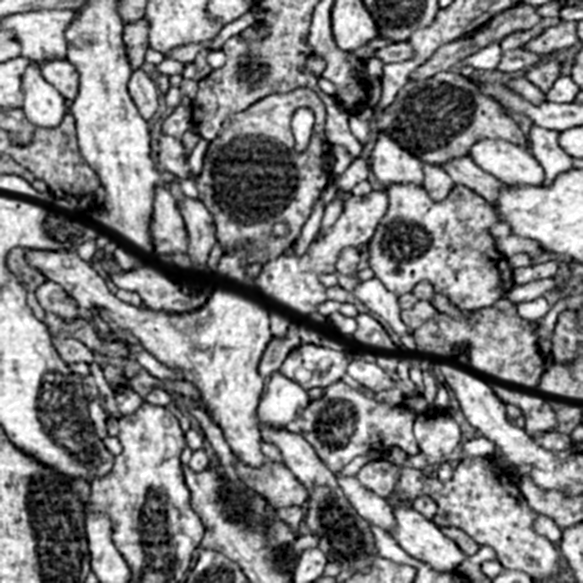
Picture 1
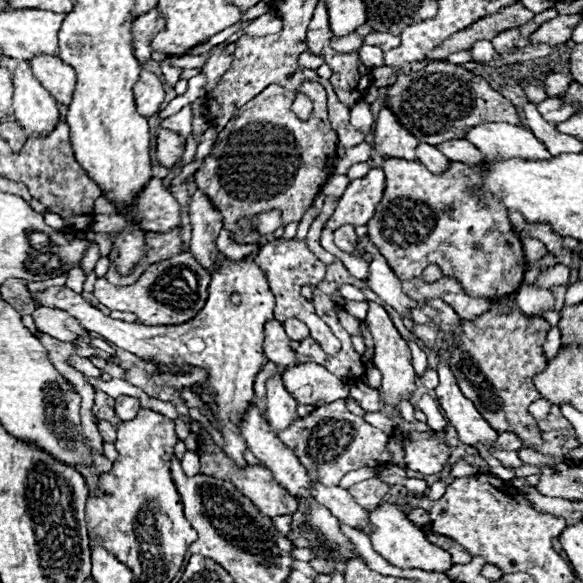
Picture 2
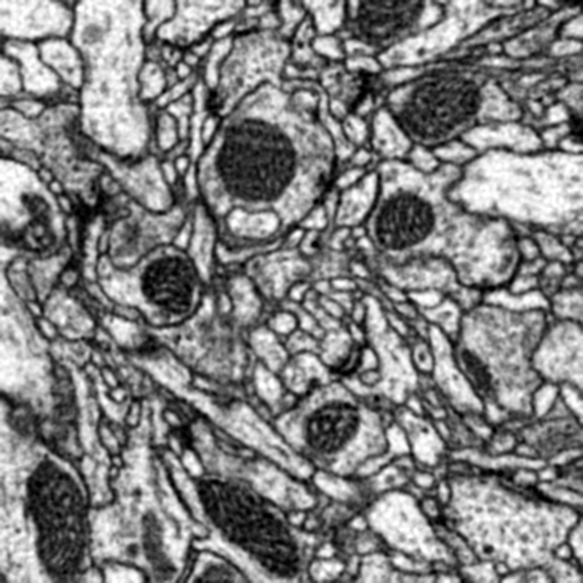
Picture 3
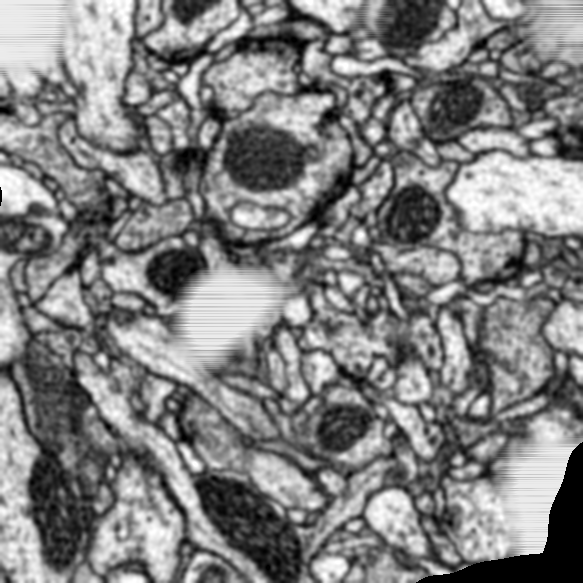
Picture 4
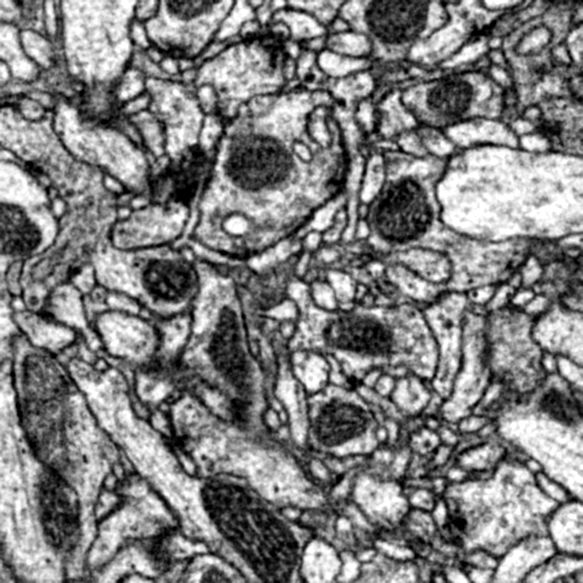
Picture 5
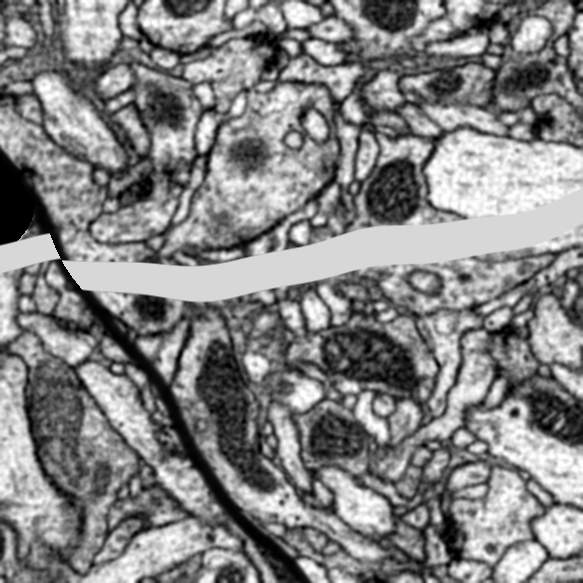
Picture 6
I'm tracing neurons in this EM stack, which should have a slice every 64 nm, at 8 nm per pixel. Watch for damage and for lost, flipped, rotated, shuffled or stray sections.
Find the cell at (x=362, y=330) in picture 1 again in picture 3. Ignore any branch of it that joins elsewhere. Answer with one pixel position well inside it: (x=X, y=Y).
(x=398, y=374)

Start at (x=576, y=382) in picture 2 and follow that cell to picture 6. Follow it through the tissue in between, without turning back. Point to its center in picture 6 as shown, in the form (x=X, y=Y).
(x=555, y=338)

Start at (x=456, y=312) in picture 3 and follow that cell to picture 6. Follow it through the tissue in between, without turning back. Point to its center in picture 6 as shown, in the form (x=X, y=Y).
(x=479, y=373)

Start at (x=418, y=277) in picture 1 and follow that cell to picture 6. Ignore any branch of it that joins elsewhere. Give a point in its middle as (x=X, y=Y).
(x=393, y=202)

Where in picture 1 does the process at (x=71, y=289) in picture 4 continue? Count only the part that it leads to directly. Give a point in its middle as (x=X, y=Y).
(x=51, y=297)

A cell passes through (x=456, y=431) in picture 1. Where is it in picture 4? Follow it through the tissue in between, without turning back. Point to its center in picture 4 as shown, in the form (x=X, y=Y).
(x=427, y=439)

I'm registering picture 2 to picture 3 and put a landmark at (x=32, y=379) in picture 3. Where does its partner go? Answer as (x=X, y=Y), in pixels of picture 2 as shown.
(x=22, y=374)

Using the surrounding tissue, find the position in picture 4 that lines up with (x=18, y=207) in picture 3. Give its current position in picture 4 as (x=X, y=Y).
(x=26, y=214)

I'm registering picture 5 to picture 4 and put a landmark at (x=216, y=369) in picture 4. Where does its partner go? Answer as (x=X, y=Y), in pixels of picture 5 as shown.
(x=211, y=376)

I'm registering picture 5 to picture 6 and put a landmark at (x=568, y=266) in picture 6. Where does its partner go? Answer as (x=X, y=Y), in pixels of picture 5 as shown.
(x=569, y=247)

